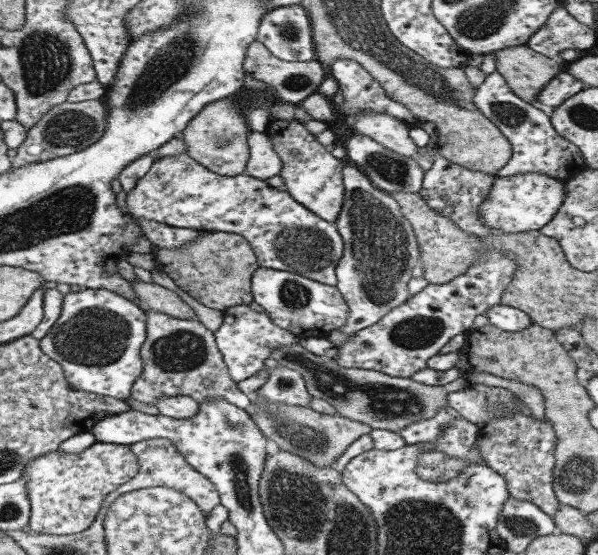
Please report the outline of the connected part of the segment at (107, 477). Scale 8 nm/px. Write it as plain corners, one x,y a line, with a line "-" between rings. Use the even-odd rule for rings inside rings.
95,442
81,453
56,449
30,461
21,478
27,478
30,499
29,527
45,534
71,536
85,531
97,517
103,501
137,475
139,460
130,445

